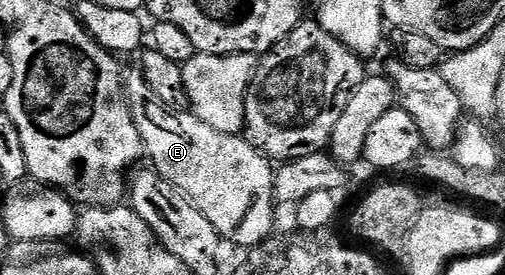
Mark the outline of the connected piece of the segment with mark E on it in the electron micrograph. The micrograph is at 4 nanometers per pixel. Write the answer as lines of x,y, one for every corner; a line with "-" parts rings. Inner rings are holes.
140,71
126,72
123,88
125,100
129,103
129,114
141,136
141,147
147,161
149,157
148,164
153,172
171,182
195,206
199,215
203,215
203,219
207,219
207,223
215,227
222,242
229,244
230,241
231,244
242,245
249,251
266,241
274,232
274,162
264,157
255,147
251,147
251,143
245,140
244,136
220,133
215,131
215,127
207,127
207,123
194,117
192,112
174,113
172,109
168,109
159,99
159,95
155,95
155,91
147,87
145,76

